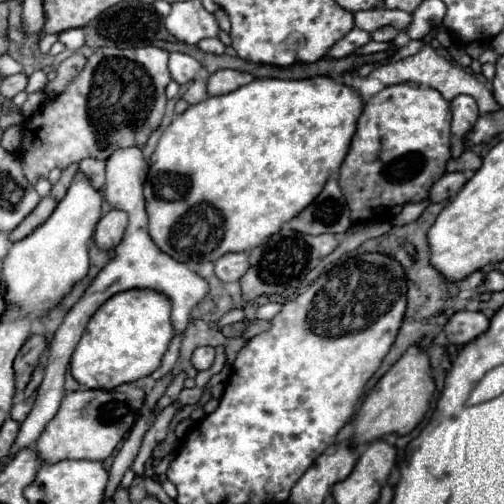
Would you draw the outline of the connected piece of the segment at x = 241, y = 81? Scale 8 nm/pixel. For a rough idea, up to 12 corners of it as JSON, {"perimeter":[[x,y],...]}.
{"perimeter":[[217,70],[207,80],[209,96],[229,92],[255,80],[239,70]]}

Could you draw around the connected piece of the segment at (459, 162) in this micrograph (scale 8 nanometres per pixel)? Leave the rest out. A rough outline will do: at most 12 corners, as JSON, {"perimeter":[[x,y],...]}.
{"perimeter":[[471,150],[449,162],[449,170],[477,170],[481,158]]}

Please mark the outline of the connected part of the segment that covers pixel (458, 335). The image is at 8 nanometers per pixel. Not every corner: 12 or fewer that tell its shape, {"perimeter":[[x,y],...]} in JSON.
{"perimeter":[[455,312],[445,324],[451,344],[467,344],[489,328],[483,312]]}

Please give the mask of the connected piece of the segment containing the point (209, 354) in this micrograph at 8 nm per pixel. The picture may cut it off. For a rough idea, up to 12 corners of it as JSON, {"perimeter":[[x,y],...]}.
{"perimeter":[[203,346],[193,352],[197,370],[211,368],[215,348]]}

